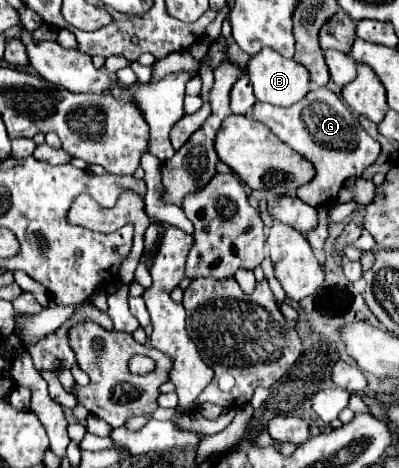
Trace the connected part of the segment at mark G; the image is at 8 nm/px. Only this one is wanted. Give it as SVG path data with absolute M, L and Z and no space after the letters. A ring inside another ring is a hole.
M328 88L310 90L300 102L278 108L272 104L256 102L252 108L252 118L266 124L274 136L286 142L294 152L306 158L316 174L310 184L304 184L296 190L296 196L314 208L332 204L350 176L360 176L370 164L376 162L380 154L380 144L366 134L366 130L358 124L356 116L346 108L346 104Z

